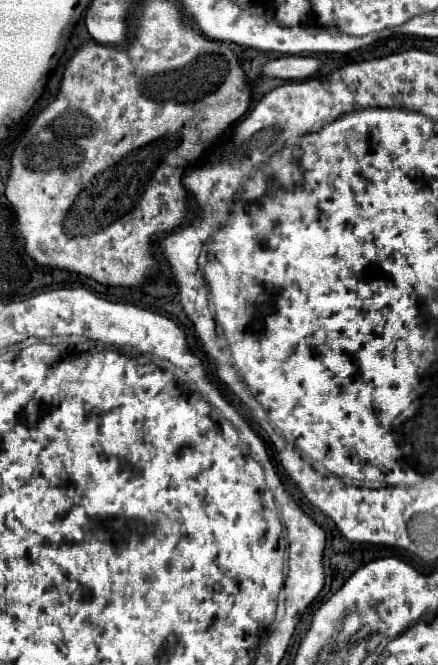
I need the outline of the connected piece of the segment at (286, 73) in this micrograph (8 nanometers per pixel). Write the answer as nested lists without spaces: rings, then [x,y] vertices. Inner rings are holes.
[[[280,57],[262,65],[262,73],[278,79],[306,79],[318,71],[320,63],[314,57]]]

